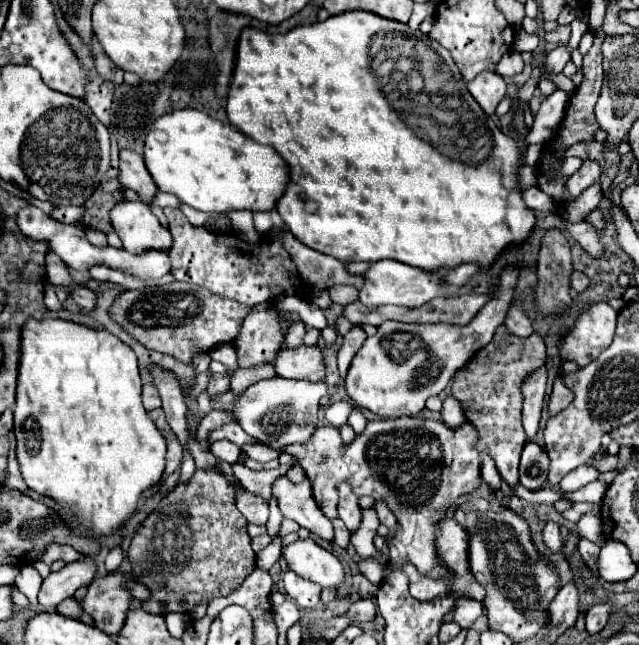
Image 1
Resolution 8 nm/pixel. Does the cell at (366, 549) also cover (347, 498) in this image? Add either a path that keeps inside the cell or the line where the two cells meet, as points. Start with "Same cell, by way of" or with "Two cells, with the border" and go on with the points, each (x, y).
Two cells, with the border (351, 533), (358, 529), (358, 526), (360, 525), (362, 519), (363, 509)

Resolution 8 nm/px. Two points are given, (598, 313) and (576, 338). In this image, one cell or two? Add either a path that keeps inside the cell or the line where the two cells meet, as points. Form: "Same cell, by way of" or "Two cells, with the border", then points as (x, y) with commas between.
Same cell, by way of (593, 326)

